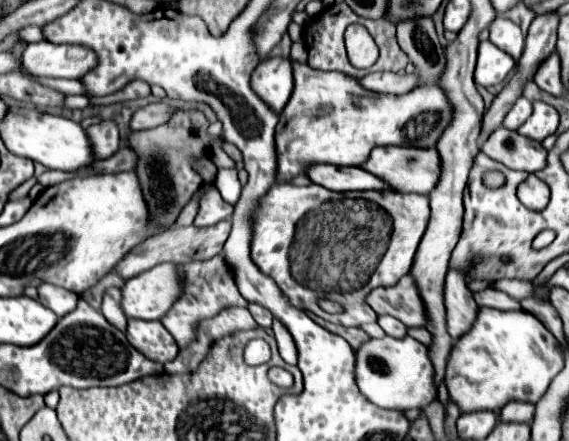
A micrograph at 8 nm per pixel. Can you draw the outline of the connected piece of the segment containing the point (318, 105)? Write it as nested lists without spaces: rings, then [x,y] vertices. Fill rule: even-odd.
[[[292,63],[294,67],[294,93],[280,113],[276,127],[276,151],[278,151],[278,181],[288,181],[304,173],[308,163],[334,163],[334,165],[360,165],[368,159],[374,147],[406,145],[430,149],[436,147],[444,129],[452,123],[452,105],[440,85],[420,85],[406,95],[374,93],[360,85],[358,79],[340,71],[318,71],[308,65]]]

